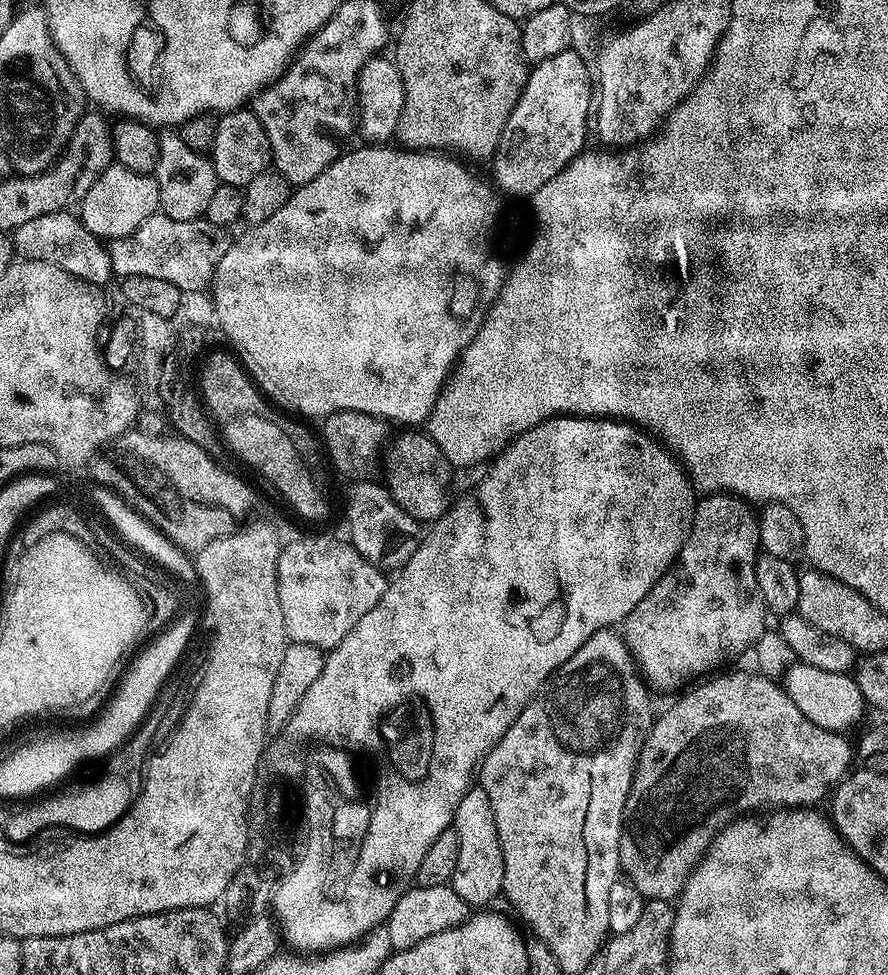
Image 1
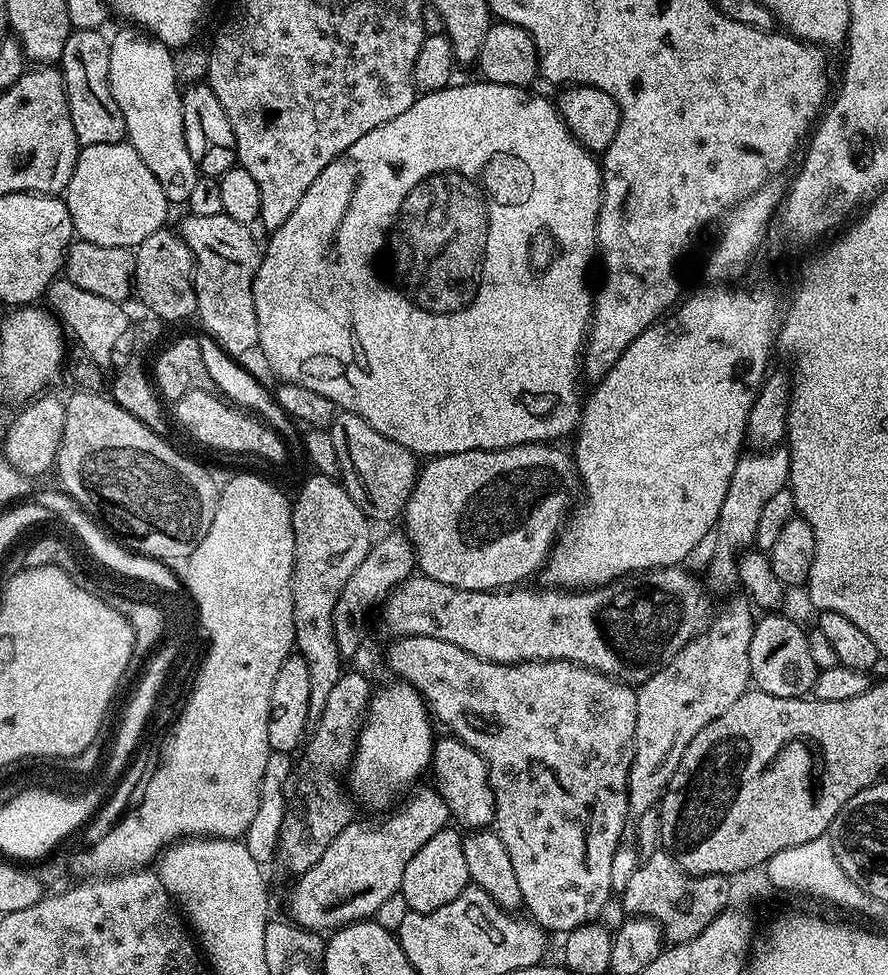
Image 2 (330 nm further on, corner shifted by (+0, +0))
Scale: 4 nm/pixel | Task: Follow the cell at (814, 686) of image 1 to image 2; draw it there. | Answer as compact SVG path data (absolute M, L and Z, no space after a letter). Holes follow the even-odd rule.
M764 614L756 620L756 629L750 642L750 670L752 671L751 683L766 694L774 694L778 698L804 698L816 685L816 668L813 655L810 654L809 633L799 628L788 616L780 614Z

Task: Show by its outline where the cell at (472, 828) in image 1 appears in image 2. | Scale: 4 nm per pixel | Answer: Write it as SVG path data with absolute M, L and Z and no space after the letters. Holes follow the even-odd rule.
M437 739L432 749L430 772L436 775L434 787L448 803L451 819L457 825L465 824L468 830L487 829L496 819L496 795L488 781L488 766L473 748L461 740L447 739Z

